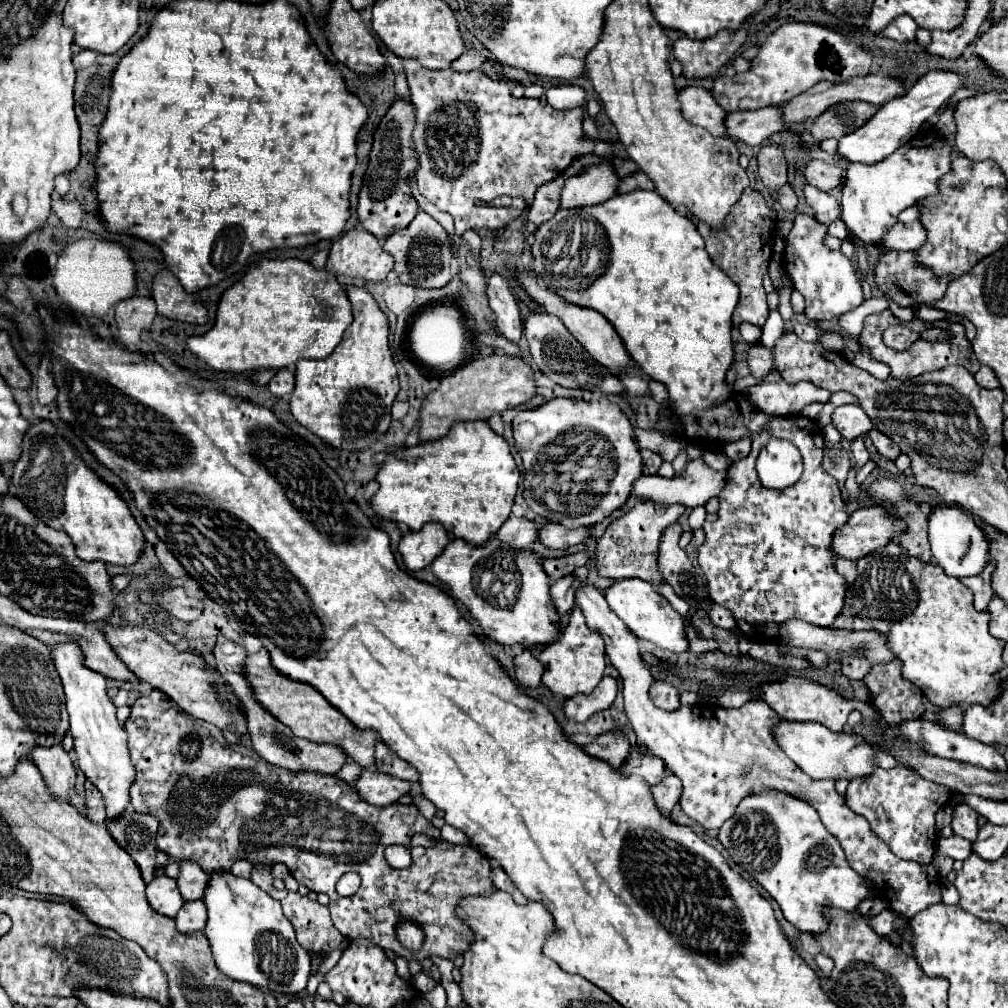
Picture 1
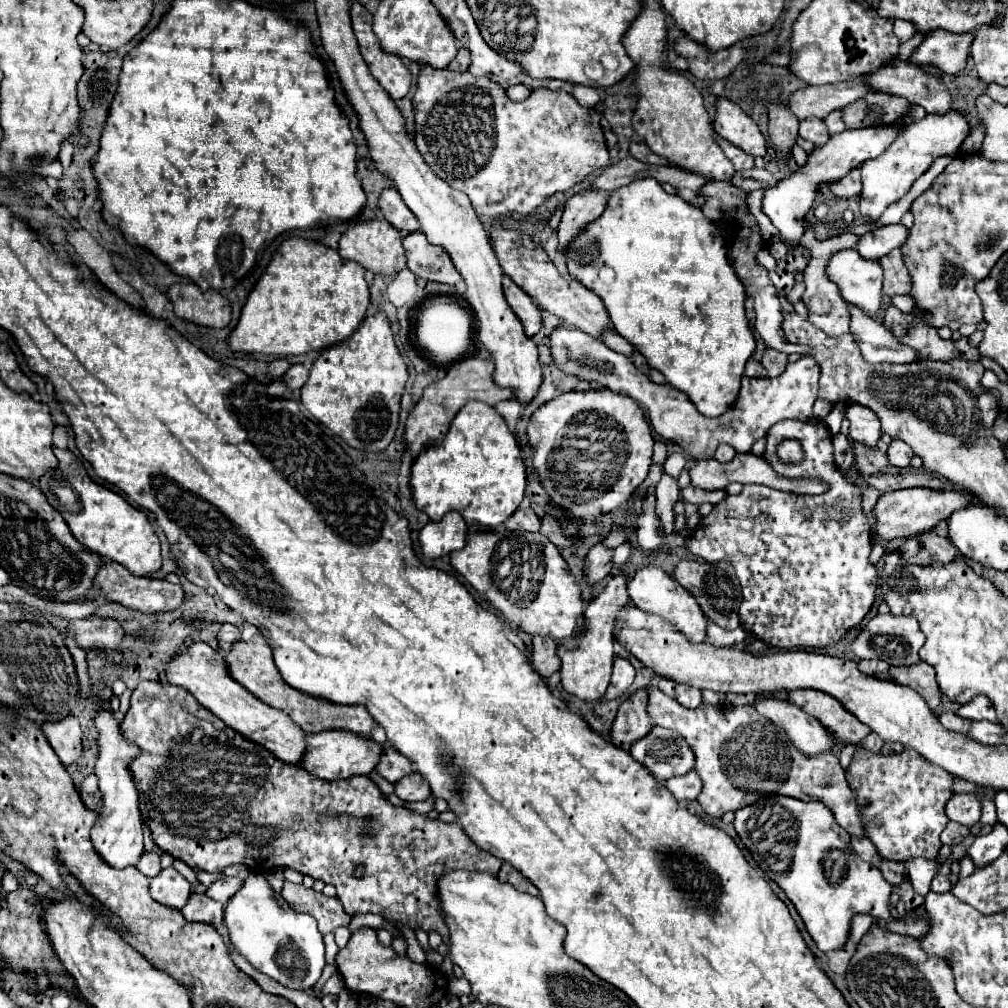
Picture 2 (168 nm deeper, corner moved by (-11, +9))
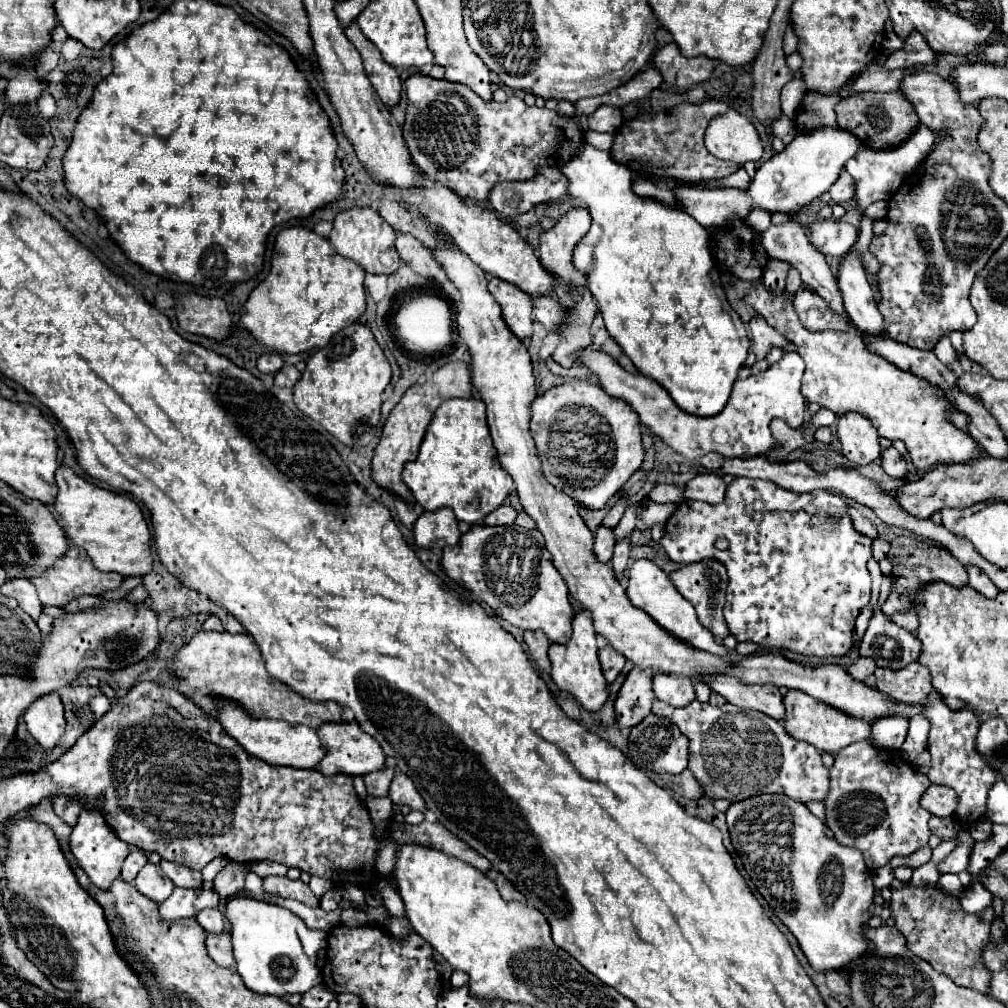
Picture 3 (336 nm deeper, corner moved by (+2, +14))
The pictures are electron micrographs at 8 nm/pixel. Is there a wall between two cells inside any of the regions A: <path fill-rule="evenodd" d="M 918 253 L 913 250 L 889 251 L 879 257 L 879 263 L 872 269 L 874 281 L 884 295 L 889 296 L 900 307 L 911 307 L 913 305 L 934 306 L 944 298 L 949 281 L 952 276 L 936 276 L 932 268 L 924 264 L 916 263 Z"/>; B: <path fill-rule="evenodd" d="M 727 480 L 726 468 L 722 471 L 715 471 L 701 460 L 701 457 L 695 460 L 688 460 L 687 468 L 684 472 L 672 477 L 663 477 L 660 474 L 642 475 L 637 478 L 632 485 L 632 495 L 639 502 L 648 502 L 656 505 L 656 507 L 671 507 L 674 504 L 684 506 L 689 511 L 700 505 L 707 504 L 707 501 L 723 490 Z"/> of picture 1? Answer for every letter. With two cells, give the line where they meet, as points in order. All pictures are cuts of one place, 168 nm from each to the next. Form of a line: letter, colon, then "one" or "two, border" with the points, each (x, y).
A: one
B: one

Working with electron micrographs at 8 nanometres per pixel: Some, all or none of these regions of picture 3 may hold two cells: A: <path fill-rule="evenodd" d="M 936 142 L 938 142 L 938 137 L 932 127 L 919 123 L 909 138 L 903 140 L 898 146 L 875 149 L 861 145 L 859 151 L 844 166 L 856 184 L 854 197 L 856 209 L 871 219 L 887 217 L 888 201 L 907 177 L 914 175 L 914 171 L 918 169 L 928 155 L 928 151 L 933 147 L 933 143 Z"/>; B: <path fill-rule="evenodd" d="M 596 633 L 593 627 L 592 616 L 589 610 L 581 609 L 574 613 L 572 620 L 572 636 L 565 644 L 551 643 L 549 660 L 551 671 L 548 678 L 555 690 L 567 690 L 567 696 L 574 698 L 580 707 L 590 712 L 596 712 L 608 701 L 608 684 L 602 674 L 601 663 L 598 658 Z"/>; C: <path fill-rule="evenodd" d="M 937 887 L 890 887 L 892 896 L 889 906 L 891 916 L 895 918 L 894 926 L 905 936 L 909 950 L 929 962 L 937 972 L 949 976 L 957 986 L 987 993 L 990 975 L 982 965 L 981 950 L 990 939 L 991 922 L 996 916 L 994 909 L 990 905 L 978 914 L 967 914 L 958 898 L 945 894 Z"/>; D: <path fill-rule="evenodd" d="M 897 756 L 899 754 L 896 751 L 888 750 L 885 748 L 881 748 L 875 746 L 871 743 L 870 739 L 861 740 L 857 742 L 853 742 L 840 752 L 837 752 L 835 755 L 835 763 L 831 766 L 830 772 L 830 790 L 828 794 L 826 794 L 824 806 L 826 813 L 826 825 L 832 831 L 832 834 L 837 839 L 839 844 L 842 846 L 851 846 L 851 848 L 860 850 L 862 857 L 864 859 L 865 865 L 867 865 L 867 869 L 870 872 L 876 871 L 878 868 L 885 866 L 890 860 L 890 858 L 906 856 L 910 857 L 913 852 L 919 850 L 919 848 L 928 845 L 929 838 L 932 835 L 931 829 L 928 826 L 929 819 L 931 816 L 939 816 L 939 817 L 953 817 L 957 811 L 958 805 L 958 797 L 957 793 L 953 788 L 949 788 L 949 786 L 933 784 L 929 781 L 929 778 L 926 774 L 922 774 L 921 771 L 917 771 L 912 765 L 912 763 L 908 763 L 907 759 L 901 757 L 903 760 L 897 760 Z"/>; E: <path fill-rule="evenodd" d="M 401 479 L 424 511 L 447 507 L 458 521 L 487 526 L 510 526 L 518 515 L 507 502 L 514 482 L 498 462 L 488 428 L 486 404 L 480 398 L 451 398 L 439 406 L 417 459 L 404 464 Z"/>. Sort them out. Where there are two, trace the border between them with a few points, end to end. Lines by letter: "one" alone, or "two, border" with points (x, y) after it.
A: two, border (887, 201), (885, 199), (875, 201), (861, 212)
B: one
C: one
D: two, border (932, 783), (926, 788), (919, 801), (920, 805), (932, 815)
E: two, border (506, 502), (494, 509), (483, 520), (484, 522)

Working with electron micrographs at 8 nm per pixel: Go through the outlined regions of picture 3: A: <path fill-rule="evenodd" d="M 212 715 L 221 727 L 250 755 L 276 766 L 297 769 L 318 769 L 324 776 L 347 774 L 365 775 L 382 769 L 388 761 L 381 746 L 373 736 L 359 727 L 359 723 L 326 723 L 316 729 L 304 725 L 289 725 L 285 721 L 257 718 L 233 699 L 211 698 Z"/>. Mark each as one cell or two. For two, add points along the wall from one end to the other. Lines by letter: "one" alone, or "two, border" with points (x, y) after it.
A: two, border (316, 729), (316, 735), (323, 748), (323, 756), (318, 761), (317, 767)

